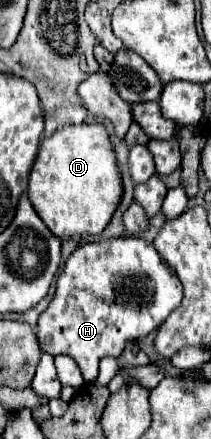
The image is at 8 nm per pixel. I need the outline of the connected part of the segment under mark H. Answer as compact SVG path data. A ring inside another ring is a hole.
M120 236L120 238L112 238L112 240L88 242L88 244L78 246L78 248L72 252L72 256L66 260L66 266L64 266L62 274L58 276L54 300L50 302L50 306L48 306L48 308L40 314L40 318L38 318L38 342L40 342L42 350L44 350L46 354L50 354L50 356L64 354L64 356L74 358L76 364L78 364L80 370L82 370L84 380L86 380L86 382L94 382L96 376L98 376L98 364L100 364L100 360L102 360L104 356L114 356L114 358L118 358L118 356L124 352L126 342L134 342L134 340L138 340L138 338L148 336L150 332L154 332L154 330L168 318L168 314L180 306L180 302L182 302L182 282L180 282L180 278L176 278L176 272L174 272L172 268L168 268L168 266L162 262L160 254L156 254L156 250L152 250L152 244L144 242L144 240L138 238L138 236ZM130 280L134 282L132 288L128 288L128 282L130 282ZM140 288L142 288L142 306L136 302L138 296L140 296Z

